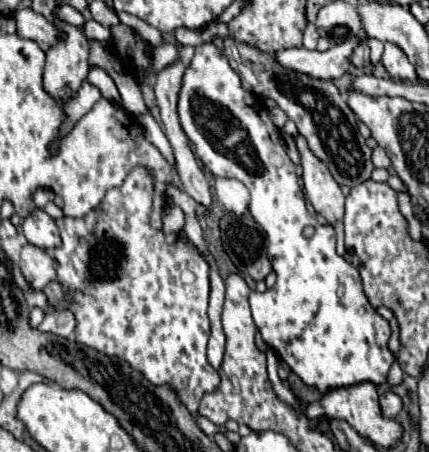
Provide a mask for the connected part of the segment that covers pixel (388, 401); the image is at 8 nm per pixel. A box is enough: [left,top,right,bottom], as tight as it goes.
[379,390,403,418]

